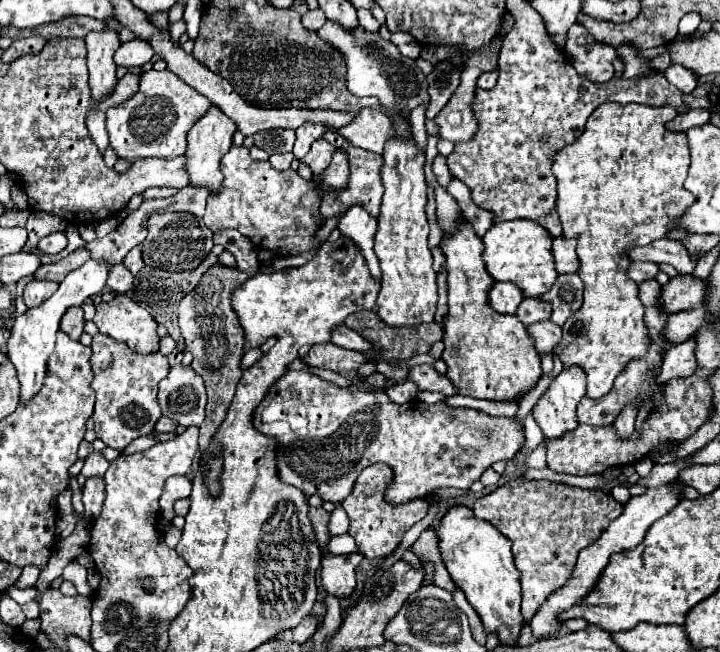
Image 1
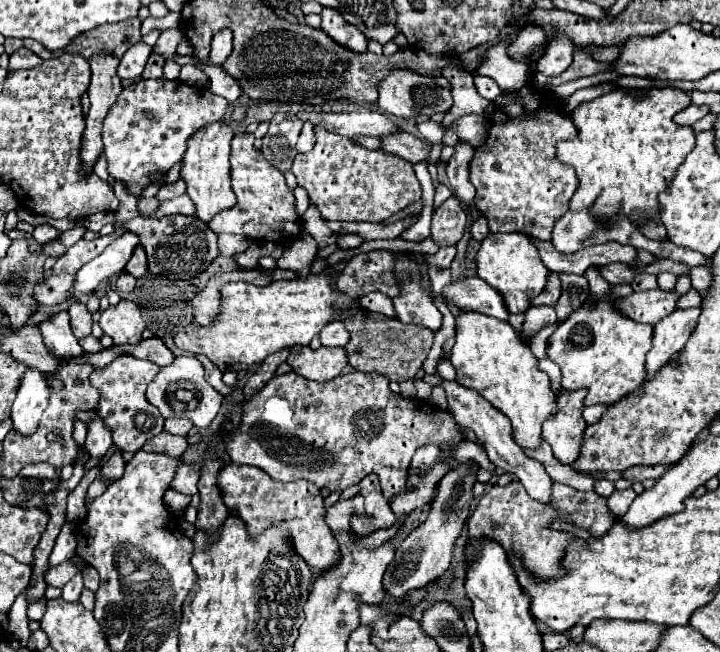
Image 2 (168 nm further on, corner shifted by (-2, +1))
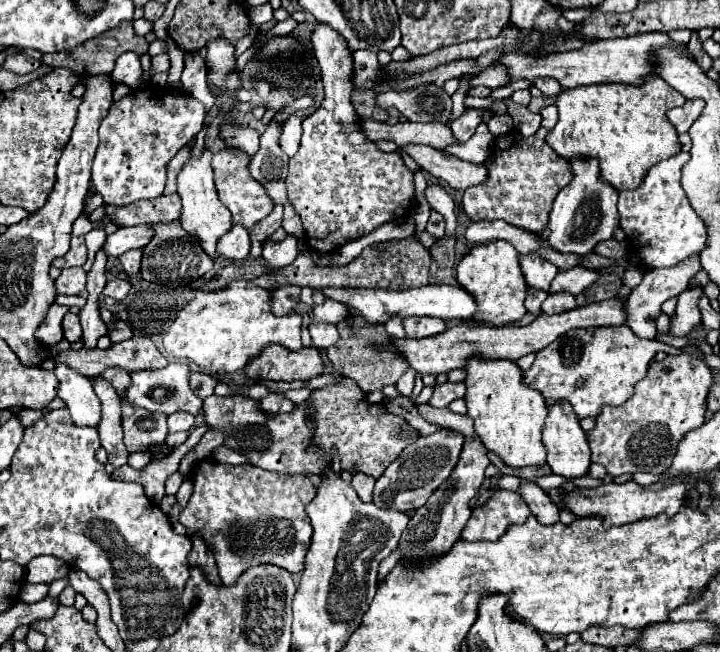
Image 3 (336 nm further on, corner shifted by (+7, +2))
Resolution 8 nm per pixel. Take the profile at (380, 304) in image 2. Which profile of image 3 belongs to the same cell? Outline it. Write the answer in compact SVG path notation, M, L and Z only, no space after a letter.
M392 317L392 319L388 319L384 327L386 327L386 331L388 331L390 335L394 335L394 337L406 337L404 327L402 327L402 319L400 319L400 317Z

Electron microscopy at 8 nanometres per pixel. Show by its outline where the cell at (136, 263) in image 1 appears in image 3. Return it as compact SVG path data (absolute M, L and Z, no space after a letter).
M132 249L120 257L120 263L122 263L126 275L138 275L140 273L140 257L142 257L142 249Z

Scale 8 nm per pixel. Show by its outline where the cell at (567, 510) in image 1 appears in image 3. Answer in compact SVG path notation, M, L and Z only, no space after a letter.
M496 489L484 505L472 511L460 539L498 541L512 523L524 523L528 515L528 505L516 491Z

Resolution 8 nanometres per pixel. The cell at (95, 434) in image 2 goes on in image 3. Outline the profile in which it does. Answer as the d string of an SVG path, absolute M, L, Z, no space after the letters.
M56 365L54 371L60 379L58 397L68 405L76 427L96 429L100 423L100 399L96 399L92 383L84 375L68 369L68 365Z

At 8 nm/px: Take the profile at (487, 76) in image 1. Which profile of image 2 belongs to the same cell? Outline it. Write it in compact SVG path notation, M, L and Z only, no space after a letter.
M475 74L475 88L477 88L477 92L479 92L483 98L487 98L487 100L491 100L491 102L501 94L499 86L495 84L495 80L491 80L491 78L487 78L487 76L479 76L479 74Z

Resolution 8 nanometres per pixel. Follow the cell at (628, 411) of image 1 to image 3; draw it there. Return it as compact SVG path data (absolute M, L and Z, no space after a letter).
M688 287L684 293L678 297L676 313L670 319L670 329L668 333L660 333L658 337L686 337L694 325L700 323L700 311L698 311L698 299L702 295L702 287Z

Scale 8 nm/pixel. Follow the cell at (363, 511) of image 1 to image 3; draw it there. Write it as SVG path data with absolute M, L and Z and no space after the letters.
M354 473L354 477L352 477L352 487L356 489L356 493L358 493L358 497L362 501L372 501L374 483L376 483L376 479L372 479L372 477L364 475L364 473Z

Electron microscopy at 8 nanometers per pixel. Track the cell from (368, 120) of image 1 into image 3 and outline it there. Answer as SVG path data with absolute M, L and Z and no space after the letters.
M408 145L402 147L404 153L408 153L424 171L430 175L446 181L452 189L466 189L472 185L478 185L486 179L484 165L462 161L454 155L448 155L444 151L436 151L428 145Z

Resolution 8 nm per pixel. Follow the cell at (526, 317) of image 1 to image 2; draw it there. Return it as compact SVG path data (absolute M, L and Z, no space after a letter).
M549 272L547 286L543 288L543 292L539 296L533 298L533 306L537 306L537 304L553 306L559 296L561 296L561 280L559 280L559 274L557 272Z

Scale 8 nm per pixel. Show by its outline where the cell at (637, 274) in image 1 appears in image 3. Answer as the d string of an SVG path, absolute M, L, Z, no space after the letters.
M582 265L560 271L552 285L550 285L550 293L558 293L558 291L568 291L572 295L578 295L580 291L584 291L586 287L590 287L592 283L596 283L600 279L600 271L598 269L586 269Z

